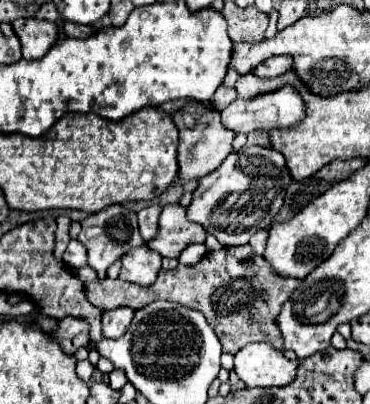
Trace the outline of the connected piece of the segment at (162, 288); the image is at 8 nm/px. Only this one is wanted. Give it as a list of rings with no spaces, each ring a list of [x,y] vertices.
[[[249,245],[241,247],[223,247],[219,251],[207,253],[197,265],[177,265],[175,269],[167,271],[161,269],[157,281],[151,287],[139,287],[137,283],[127,283],[121,279],[95,279],[85,283],[87,299],[109,311],[117,307],[131,307],[141,309],[151,301],[165,299],[187,305],[197,309],[205,315],[207,323],[217,333],[223,351],[235,355],[247,343],[265,341],[275,349],[283,349],[283,337],[279,335],[279,327],[275,325],[275,315],[279,315],[283,303],[291,297],[295,287],[299,287],[299,279],[281,277],[273,273],[271,265],[253,253]]]

